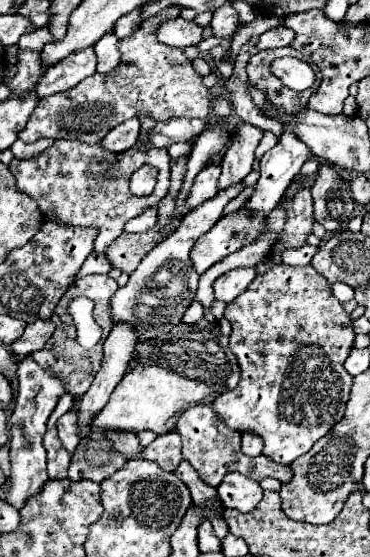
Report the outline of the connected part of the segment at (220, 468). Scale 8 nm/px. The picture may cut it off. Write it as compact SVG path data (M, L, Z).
M194 405L186 409L176 423L176 431L182 437L182 457L196 469L202 481L206 481L212 487L218 487L218 483L224 479L228 471L238 471L246 475L248 479L260 481L262 477L274 477L278 481L290 481L290 469L286 465L278 465L272 459L260 457L246 457L240 453L240 433L230 431L218 415L212 411L210 405Z

